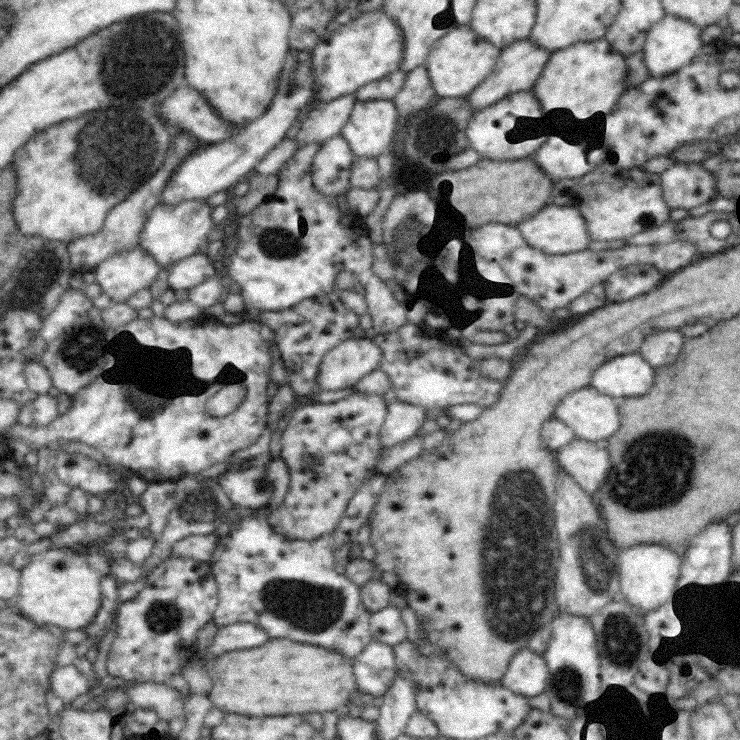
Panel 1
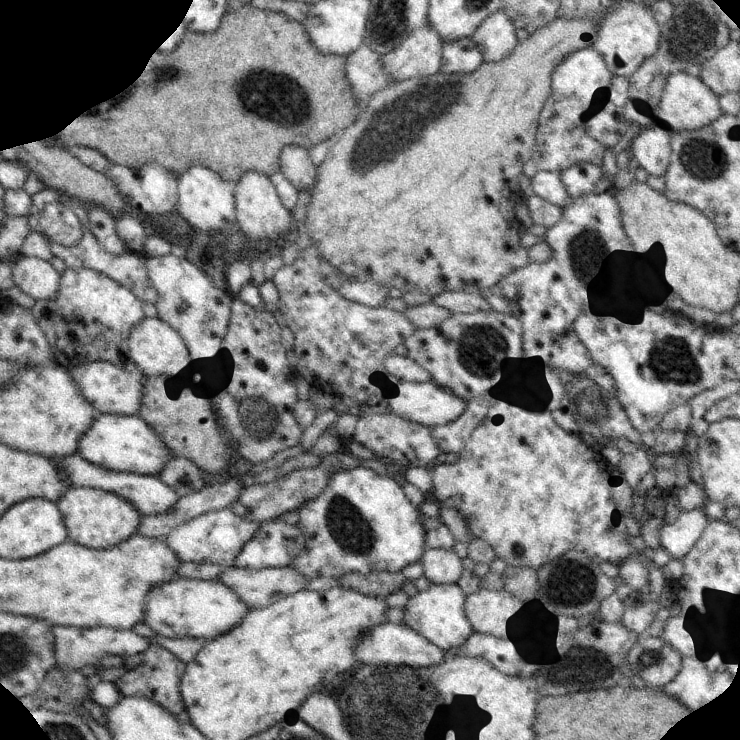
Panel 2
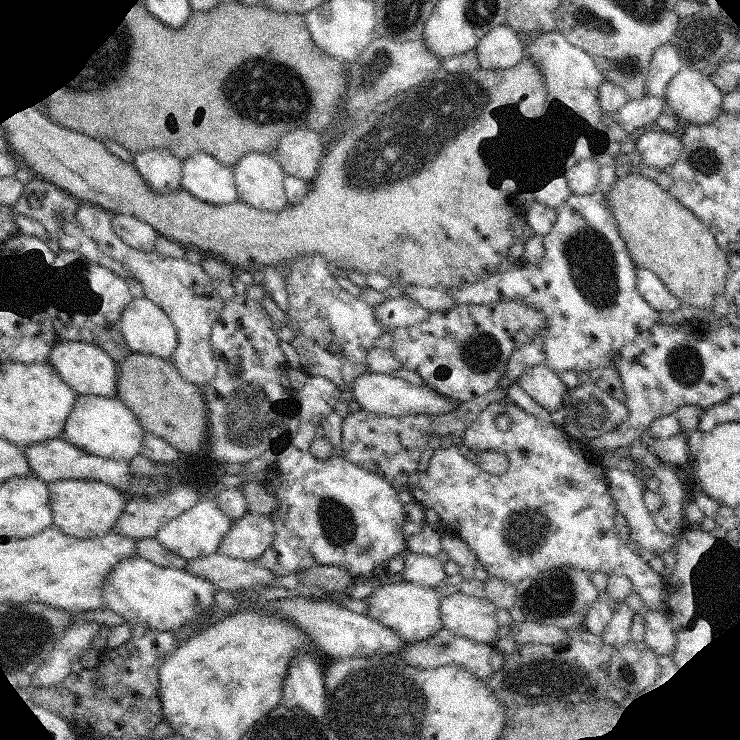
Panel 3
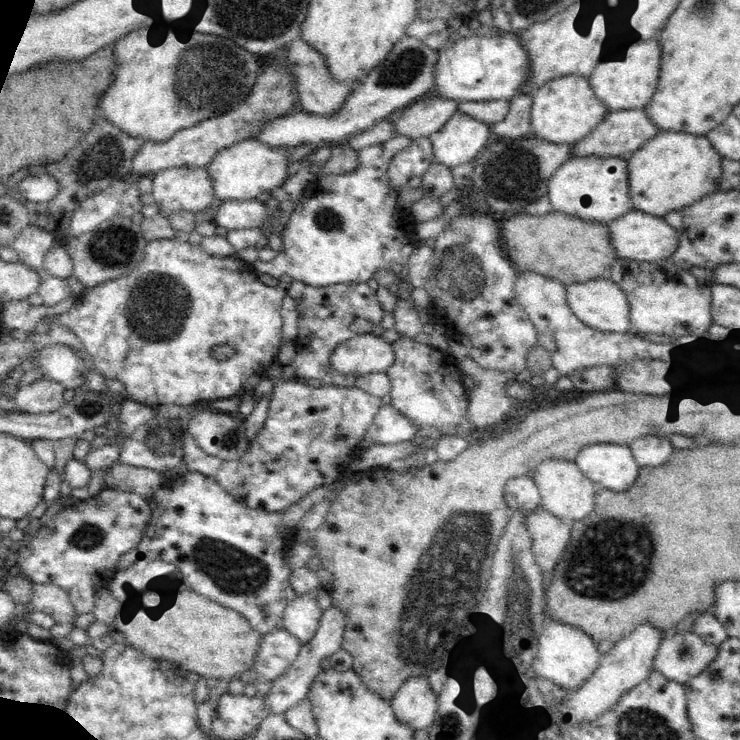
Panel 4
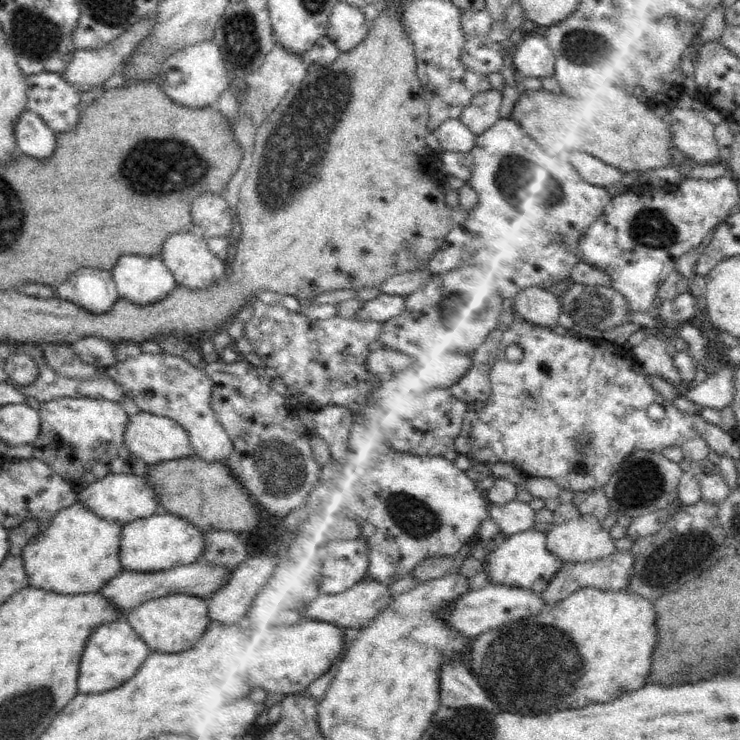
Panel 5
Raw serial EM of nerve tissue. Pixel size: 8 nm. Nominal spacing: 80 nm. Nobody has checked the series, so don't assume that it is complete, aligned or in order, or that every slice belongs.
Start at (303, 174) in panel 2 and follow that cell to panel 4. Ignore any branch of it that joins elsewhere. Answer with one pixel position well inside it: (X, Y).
(550, 534)

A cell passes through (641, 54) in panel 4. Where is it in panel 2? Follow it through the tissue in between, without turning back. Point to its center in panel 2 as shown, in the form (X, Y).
(26, 529)

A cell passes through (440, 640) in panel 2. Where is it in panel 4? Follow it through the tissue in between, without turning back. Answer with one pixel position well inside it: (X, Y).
(249, 169)

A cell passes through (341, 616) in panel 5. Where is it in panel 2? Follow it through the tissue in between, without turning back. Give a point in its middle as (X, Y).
(258, 588)

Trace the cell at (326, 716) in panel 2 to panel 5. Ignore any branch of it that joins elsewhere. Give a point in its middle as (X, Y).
(459, 689)

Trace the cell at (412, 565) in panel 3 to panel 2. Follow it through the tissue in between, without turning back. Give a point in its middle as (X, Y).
(442, 565)

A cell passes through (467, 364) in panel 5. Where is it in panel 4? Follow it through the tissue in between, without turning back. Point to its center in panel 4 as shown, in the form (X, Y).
(367, 354)

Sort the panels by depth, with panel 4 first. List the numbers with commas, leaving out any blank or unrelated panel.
4, 1, 3, 5, 2

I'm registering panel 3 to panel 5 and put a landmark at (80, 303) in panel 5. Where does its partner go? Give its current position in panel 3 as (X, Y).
(144, 180)

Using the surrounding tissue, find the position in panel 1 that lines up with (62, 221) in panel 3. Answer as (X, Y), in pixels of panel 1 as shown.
(686, 238)

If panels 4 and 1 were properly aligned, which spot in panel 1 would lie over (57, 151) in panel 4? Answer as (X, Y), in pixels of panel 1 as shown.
(1, 272)

